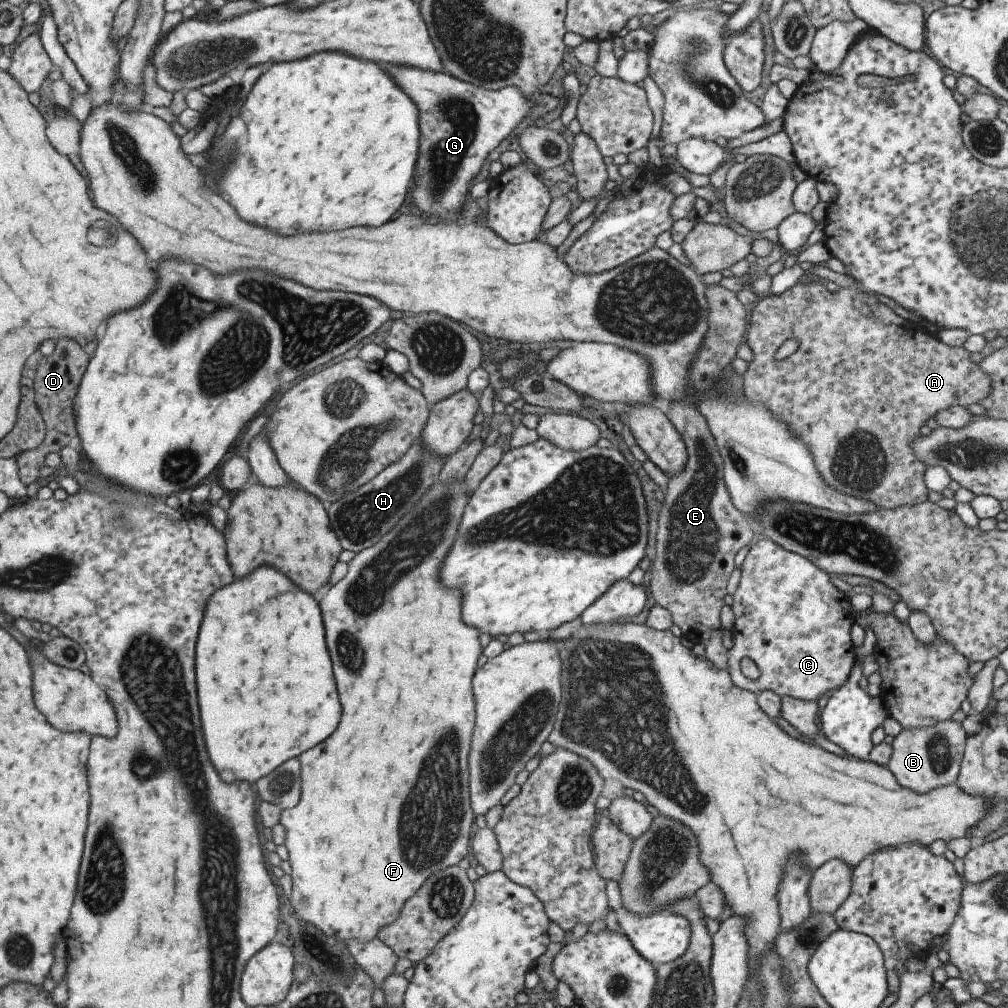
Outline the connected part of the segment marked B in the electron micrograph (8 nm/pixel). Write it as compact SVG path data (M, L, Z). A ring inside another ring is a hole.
M951 719L928 727L901 729L890 743L891 754L885 768L897 784L916 793L955 783L967 737L961 723Z

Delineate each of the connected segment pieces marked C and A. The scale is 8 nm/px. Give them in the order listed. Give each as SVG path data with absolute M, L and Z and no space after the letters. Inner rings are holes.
M767 538L749 547L740 570L740 580L730 605L734 614L733 645L726 652L726 671L732 685L753 694L769 690L780 697L815 702L831 688L841 686L854 663L854 647L849 640L854 613L848 598L831 584L830 575L800 554L786 551ZM741 658L754 662L760 672L758 680L751 681L739 671Z
M796 283L789 290L778 295L771 295L757 301L753 306L750 320L746 327L747 346L753 354L752 360L748 362L747 370L742 376L743 396L751 404L761 403L774 418L779 418L789 426L789 430L797 436L797 440L803 442L803 446L811 452L815 470L825 481L829 488L835 489L838 493L853 496L853 498L863 499L873 503L877 509L889 509L914 505L926 500L927 489L923 484L923 472L925 466L922 465L908 447L910 440L916 437L919 427L925 424L927 418L934 418L934 414L940 410L953 405L978 403L989 391L990 380L987 375L974 363L968 360L969 353L961 347L950 347L938 341L936 337L926 332L921 324L912 324L909 321L899 318L889 307L879 303L873 296L867 296L859 290L850 288L838 288L832 294L819 284L798 284ZM793 338L799 342L797 350L791 355L775 360L773 354L787 340Z

